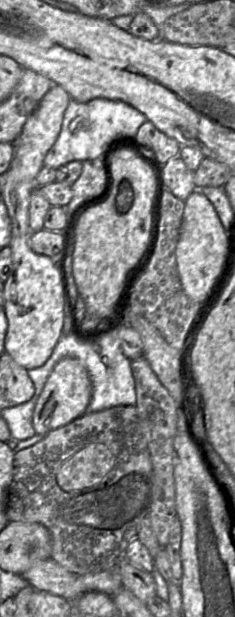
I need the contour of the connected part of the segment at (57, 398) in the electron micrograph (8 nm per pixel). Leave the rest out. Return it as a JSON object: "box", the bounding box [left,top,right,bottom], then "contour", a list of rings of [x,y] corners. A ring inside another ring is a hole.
{"box":[32,358,92,435],"contour":[[[77,358],[61,359],[48,377],[36,403],[32,419],[36,434],[46,435],[83,416],[90,403],[92,392],[92,383],[84,364]]]}

